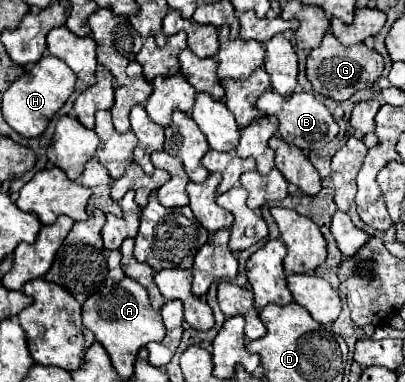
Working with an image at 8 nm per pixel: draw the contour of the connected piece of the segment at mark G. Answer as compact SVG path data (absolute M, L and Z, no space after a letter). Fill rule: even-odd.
M328 30L322 44L310 52L308 64L306 64L306 74L308 74L308 80L314 86L314 92L324 94L324 96L340 102L340 100L350 98L356 90L372 86L374 80L382 74L382 68L384 68L384 62L382 62L382 56L376 50L370 50L364 44L346 48Z

